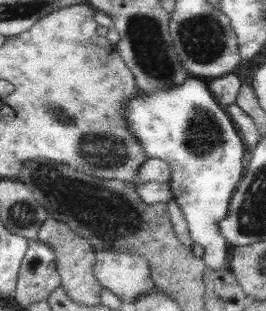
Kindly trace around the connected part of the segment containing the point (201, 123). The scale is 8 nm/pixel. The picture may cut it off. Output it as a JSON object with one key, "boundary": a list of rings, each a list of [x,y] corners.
{"boundary":[[[191,77],[185,83],[171,89],[161,87],[155,93],[143,91],[143,95],[137,95],[127,103],[125,120],[127,120],[127,128],[143,144],[147,156],[169,163],[172,199],[175,200],[187,221],[191,239],[194,241],[192,253],[202,258],[206,268],[211,270],[217,270],[227,264],[232,247],[221,234],[219,223],[221,219],[225,219],[233,192],[243,177],[245,145],[225,108],[217,103],[205,82],[197,77]]]}

